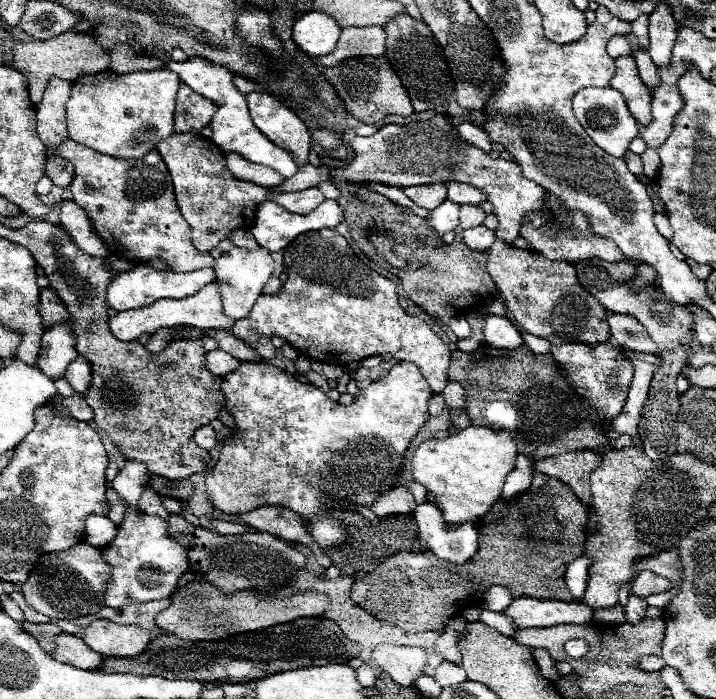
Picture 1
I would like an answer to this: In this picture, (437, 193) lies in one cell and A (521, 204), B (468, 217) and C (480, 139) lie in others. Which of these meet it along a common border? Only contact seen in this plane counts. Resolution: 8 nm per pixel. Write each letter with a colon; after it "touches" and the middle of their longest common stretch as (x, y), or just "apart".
A: touches (423, 184)
B: apart
C: apart

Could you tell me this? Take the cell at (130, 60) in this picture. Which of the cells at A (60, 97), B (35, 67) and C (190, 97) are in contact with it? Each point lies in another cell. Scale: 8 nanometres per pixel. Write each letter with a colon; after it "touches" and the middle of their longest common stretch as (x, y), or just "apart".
A: apart
B: touches (109, 60)
C: apart

